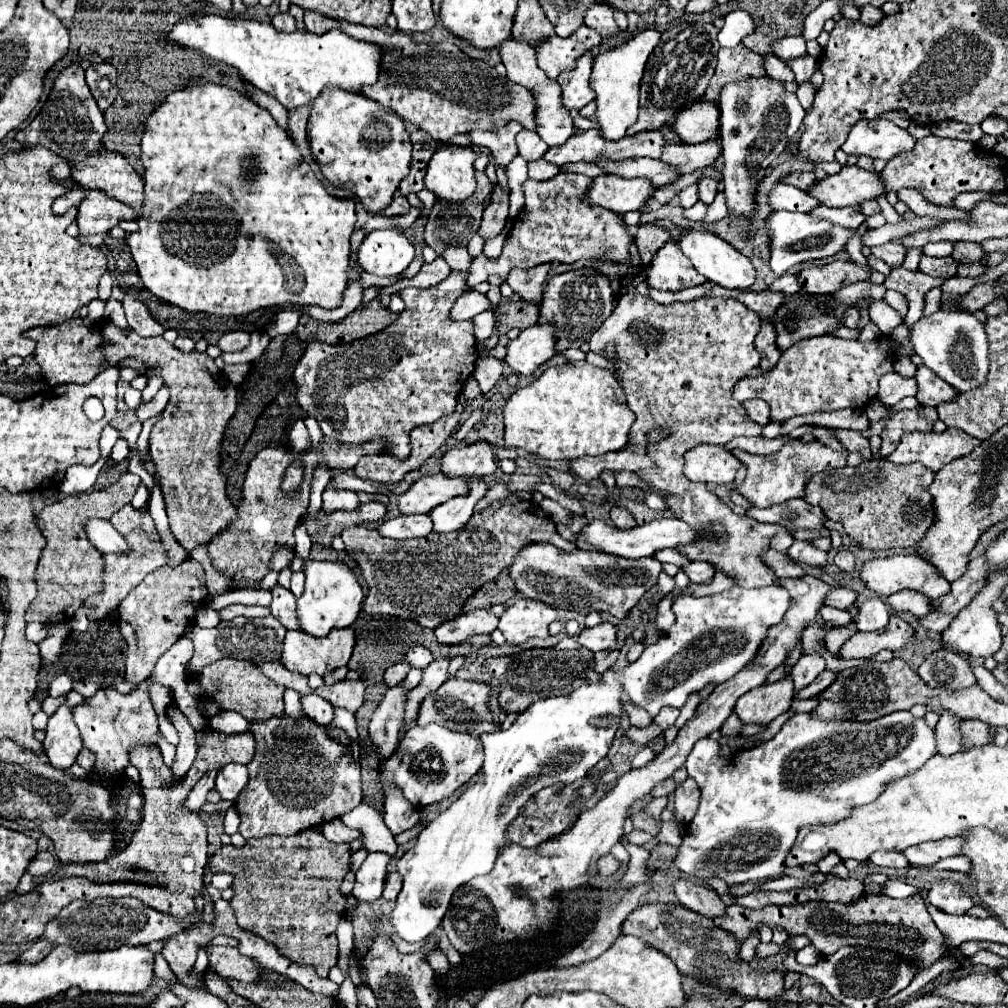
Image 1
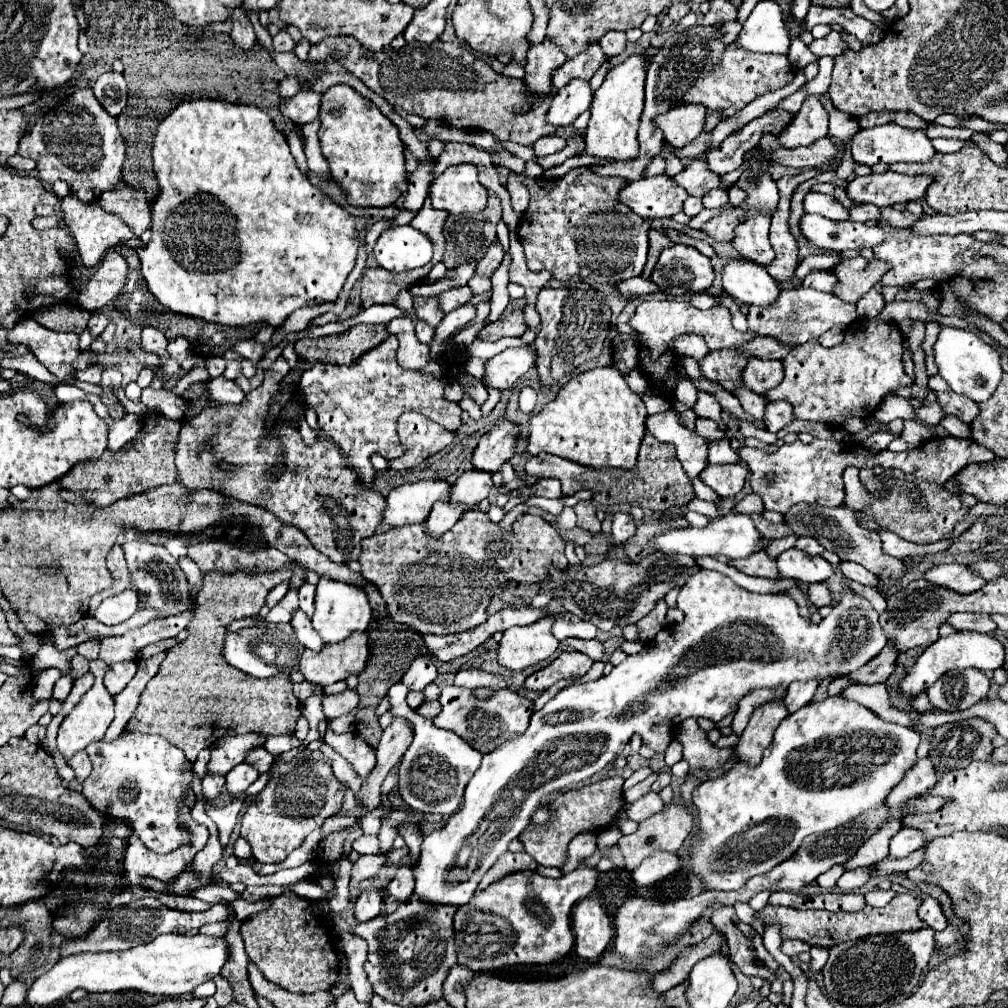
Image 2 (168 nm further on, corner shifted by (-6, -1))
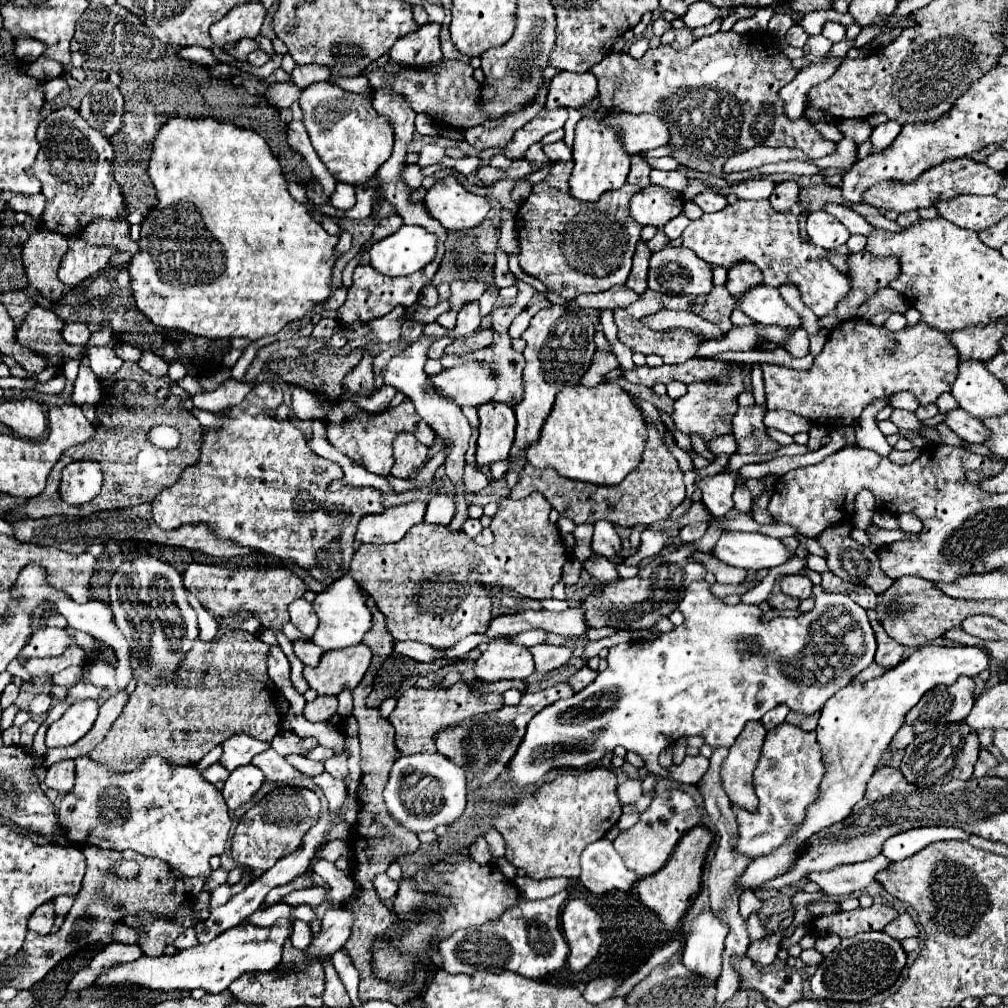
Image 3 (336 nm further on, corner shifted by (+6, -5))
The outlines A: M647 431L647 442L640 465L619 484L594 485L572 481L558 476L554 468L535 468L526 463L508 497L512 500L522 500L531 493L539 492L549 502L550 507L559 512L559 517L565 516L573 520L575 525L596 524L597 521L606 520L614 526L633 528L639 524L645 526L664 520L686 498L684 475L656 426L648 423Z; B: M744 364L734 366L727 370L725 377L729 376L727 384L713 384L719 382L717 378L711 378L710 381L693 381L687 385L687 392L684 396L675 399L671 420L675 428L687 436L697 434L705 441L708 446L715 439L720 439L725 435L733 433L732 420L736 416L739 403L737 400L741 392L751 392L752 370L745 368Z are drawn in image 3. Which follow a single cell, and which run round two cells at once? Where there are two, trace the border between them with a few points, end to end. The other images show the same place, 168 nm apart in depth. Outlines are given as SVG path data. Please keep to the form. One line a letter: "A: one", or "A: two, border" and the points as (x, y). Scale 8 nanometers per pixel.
A: one
B: one

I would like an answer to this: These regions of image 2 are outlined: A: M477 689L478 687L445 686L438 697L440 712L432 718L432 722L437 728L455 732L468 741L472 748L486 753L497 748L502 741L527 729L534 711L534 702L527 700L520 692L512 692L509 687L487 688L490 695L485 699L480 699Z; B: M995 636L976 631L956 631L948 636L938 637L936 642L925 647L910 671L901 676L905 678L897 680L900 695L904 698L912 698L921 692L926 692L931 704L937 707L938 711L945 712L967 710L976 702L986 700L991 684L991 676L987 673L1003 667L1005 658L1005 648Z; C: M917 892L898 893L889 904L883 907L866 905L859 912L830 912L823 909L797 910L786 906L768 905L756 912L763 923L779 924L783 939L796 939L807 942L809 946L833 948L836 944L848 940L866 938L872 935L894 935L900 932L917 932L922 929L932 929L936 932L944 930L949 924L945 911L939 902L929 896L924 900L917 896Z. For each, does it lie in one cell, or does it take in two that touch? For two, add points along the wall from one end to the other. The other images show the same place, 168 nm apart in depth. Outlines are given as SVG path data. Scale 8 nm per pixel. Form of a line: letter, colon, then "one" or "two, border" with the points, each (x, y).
A: one
B: two, border (987, 672), (972, 666), (964, 667), (960, 670), (945, 671), (926, 691)
C: two, border (922, 900), (917, 913), (930, 928)

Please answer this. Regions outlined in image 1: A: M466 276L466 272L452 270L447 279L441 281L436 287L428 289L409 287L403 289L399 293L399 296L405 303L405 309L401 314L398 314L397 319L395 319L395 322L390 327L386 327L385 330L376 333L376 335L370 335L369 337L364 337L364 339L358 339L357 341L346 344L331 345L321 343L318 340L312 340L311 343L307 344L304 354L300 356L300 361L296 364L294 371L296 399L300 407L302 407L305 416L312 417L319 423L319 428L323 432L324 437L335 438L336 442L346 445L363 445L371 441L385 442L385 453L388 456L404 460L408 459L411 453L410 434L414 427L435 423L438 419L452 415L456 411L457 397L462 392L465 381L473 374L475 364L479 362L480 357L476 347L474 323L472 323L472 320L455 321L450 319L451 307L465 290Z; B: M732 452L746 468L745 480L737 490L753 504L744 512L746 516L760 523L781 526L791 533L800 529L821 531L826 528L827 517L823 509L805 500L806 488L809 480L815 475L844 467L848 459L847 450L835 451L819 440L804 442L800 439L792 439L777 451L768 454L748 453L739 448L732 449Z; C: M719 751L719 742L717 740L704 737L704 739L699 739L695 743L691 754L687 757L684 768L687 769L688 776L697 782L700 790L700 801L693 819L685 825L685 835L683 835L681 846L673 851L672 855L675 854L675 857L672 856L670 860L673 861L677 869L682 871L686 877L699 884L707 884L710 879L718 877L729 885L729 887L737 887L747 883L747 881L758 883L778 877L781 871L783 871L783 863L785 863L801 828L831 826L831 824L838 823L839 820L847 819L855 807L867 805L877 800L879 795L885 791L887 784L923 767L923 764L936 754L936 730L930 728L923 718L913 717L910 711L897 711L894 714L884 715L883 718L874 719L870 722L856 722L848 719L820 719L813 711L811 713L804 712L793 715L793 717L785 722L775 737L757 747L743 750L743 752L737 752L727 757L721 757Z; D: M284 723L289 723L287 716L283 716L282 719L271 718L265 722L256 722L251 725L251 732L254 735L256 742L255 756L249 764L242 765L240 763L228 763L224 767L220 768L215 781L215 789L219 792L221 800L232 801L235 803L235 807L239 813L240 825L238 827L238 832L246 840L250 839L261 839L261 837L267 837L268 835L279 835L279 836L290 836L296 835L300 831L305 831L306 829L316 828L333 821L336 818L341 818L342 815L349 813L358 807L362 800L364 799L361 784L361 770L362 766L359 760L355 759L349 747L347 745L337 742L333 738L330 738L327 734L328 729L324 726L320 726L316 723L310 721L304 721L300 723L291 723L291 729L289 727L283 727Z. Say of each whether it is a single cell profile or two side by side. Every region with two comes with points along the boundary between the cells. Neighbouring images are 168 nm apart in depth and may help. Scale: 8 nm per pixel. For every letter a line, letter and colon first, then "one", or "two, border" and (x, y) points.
A: one
B: two, border (803, 498), (790, 498), (766, 507), (753, 506)
C: one
D: two, border (246, 766), (248, 781), (234, 802)

